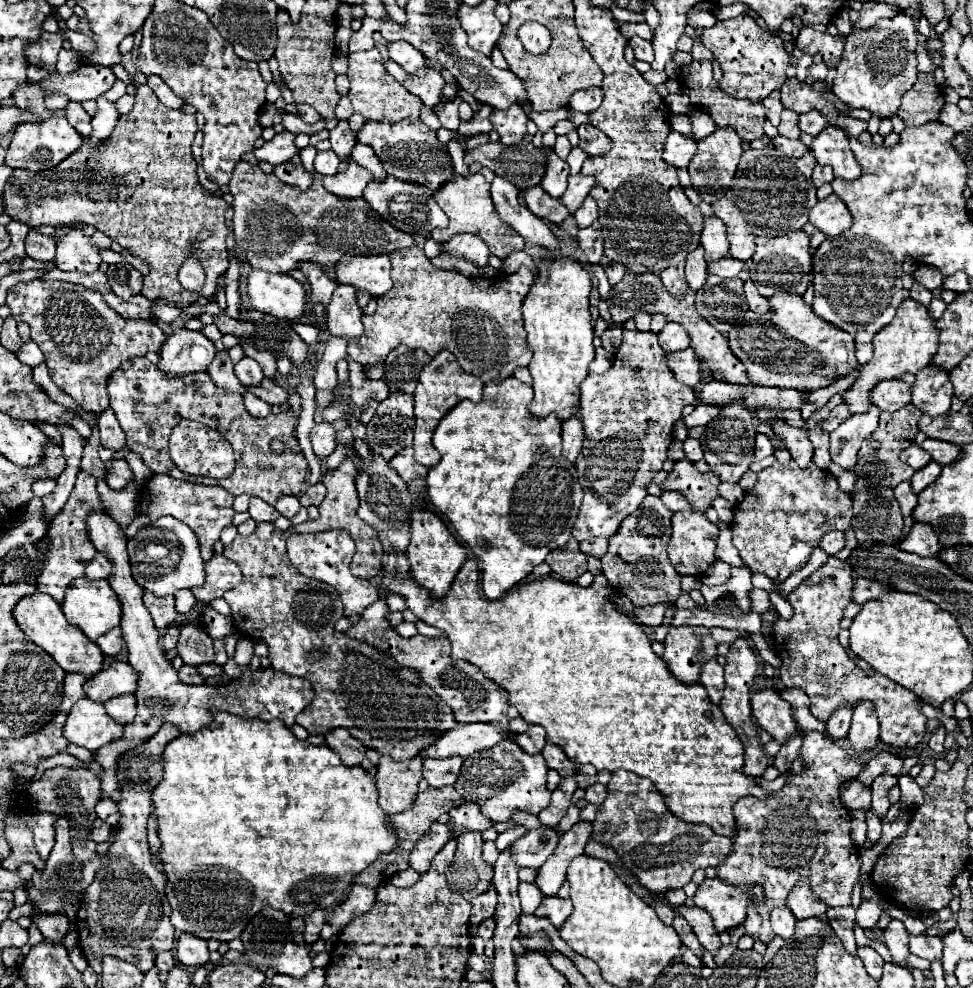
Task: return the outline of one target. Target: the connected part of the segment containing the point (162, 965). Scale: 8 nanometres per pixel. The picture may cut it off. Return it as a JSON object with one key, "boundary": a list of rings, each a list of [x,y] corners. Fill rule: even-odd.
{"boundary":[[[160,952],[158,958],[156,958],[156,968],[164,970],[164,972],[172,970],[174,968],[174,956],[172,956],[172,952]]]}

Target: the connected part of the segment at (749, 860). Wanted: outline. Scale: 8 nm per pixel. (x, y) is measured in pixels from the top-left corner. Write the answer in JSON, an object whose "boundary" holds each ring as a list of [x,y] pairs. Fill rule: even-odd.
{"boundary":[[[802,732],[802,736],[804,748],[800,748],[798,758],[792,762],[784,788],[768,794],[764,800],[746,796],[734,804],[736,836],[732,836],[732,852],[724,864],[716,866],[718,878],[726,884],[740,886],[744,892],[750,892],[752,886],[760,886],[764,890],[764,902],[748,904],[748,920],[744,922],[746,932],[756,940],[760,940],[760,920],[768,920],[774,906],[786,904],[786,896],[798,880],[810,878],[814,894],[826,902],[826,906],[848,906],[852,900],[852,888],[860,876],[860,850],[850,840],[850,812],[836,796],[836,788],[840,788],[844,780],[856,778],[862,770],[862,762],[858,758],[846,758],[846,748],[840,748],[836,742],[824,738],[822,732]]]}

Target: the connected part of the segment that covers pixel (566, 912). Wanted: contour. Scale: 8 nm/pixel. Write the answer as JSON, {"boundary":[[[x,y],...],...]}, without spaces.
{"boundary":[[[550,896],[550,898],[542,898],[540,906],[534,910],[534,916],[548,918],[552,922],[552,926],[560,928],[564,924],[564,920],[570,916],[570,912],[572,912],[570,898],[562,900],[558,896]]]}

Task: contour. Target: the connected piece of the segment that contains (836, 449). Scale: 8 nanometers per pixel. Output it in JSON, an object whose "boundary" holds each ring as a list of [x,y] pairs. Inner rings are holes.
{"boundary":[[[870,408],[864,414],[854,414],[844,420],[834,432],[830,432],[830,458],[840,468],[854,468],[856,454],[864,438],[868,438],[878,426],[880,408]]]}

